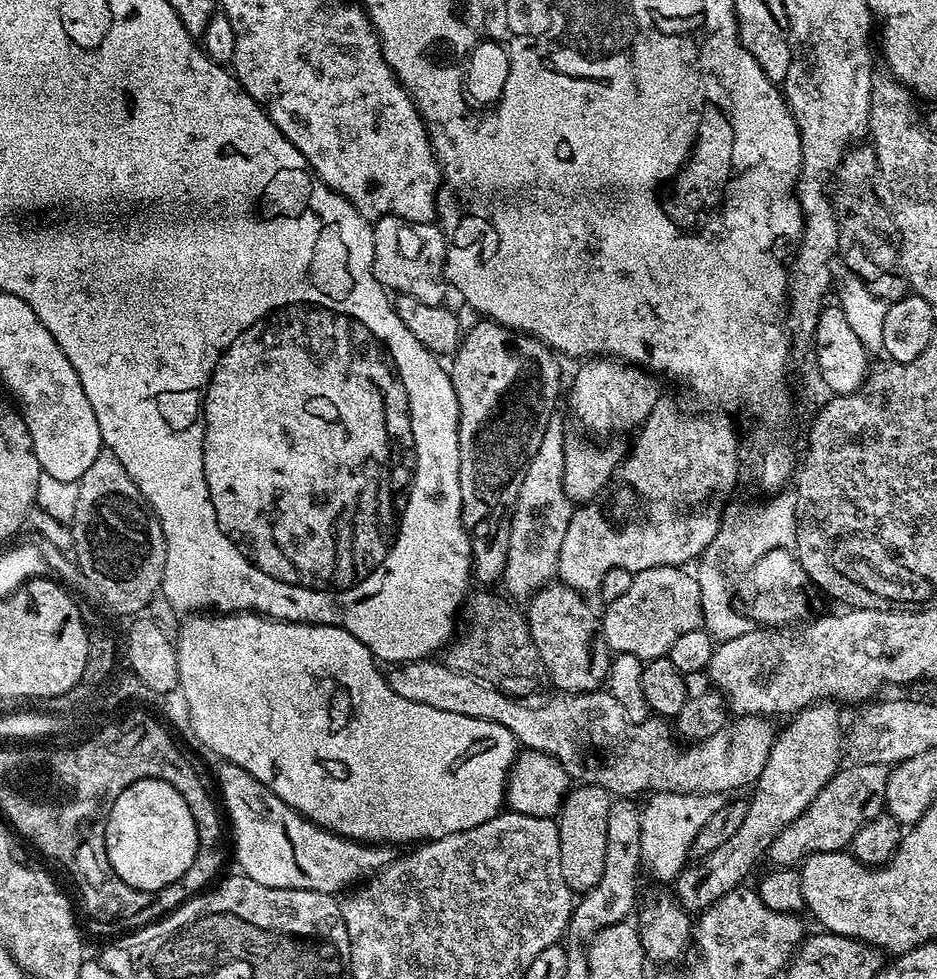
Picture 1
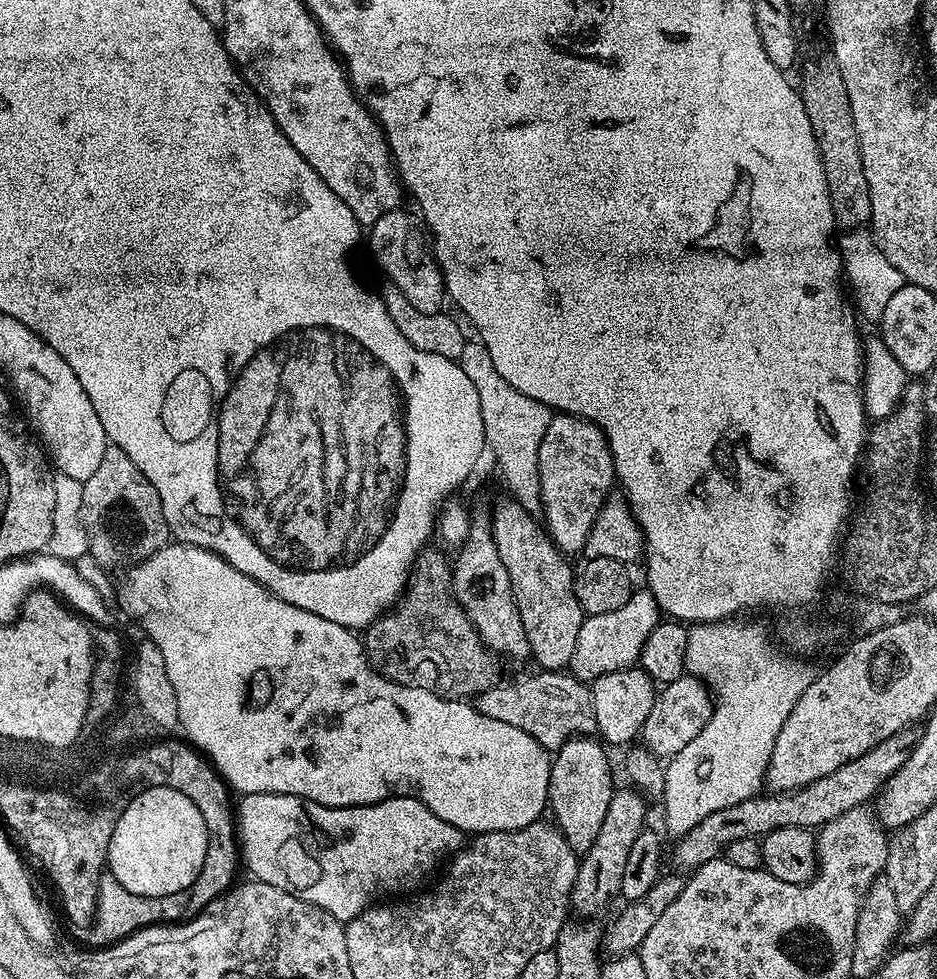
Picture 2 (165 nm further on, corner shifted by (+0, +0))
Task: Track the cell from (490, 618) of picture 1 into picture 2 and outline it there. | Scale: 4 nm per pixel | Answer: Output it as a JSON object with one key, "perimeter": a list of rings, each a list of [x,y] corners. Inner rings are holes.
{"perimeter":[[[431,550],[421,552],[416,558],[416,563],[412,566],[412,575],[404,595],[396,601],[391,610],[385,612],[383,616],[379,616],[373,624],[369,624],[366,631],[363,633],[364,651],[368,654],[369,664],[371,664],[381,676],[385,676],[387,680],[393,680],[402,686],[430,690],[439,696],[447,696],[449,698],[474,698],[477,693],[484,692],[497,683],[496,663],[498,663],[498,660],[492,651],[484,645],[482,638],[478,634],[478,630],[472,625],[470,618],[466,618],[462,606],[456,600],[456,594],[452,590],[452,570],[453,565],[450,563],[449,558],[447,560],[442,553],[431,552]]]}

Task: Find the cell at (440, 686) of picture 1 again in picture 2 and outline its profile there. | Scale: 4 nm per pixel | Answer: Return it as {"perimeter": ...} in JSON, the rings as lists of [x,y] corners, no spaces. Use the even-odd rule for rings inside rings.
{"perimeter":[[[536,670],[533,676],[525,680],[516,680],[505,688],[493,686],[474,697],[474,706],[486,718],[498,718],[498,722],[506,722],[510,726],[518,726],[518,730],[526,730],[530,738],[534,738],[543,748],[555,750],[561,748],[565,742],[574,736],[583,736],[597,731],[594,706],[592,705],[592,689],[583,680],[564,670]]]}

